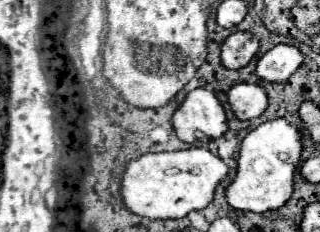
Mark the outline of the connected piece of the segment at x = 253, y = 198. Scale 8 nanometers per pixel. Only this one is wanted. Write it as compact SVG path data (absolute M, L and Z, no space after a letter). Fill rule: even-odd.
M287 119L265 121L251 129L239 149L235 179L225 189L227 203L239 211L265 213L285 205L293 193L293 175L301 155L301 133Z

